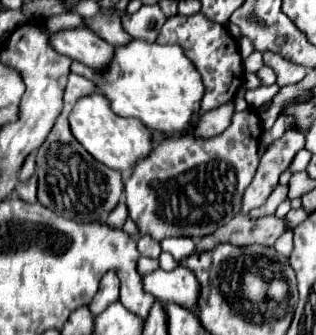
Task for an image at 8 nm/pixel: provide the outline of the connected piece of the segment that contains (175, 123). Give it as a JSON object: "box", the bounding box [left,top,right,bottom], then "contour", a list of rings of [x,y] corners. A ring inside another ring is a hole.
{"box":[72,39,204,133],"contour":[[[134,39],[130,45],[116,47],[116,55],[108,69],[102,75],[96,75],[92,69],[86,65],[74,61],[72,63],[72,73],[88,77],[96,81],[98,89],[110,99],[112,111],[120,117],[134,117],[142,121],[148,129],[158,131],[158,133],[178,133],[178,131],[188,131],[194,129],[198,123],[198,113],[200,113],[200,101],[204,97],[204,83],[194,67],[194,63],[184,55],[180,45],[160,45],[160,43],[146,43],[140,39]]]}

